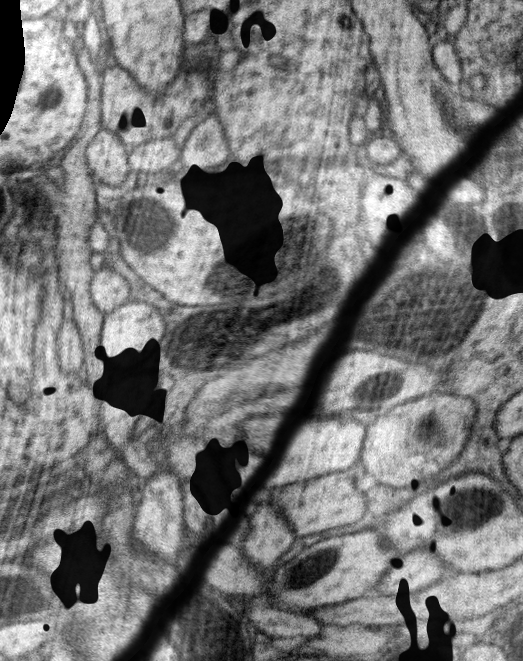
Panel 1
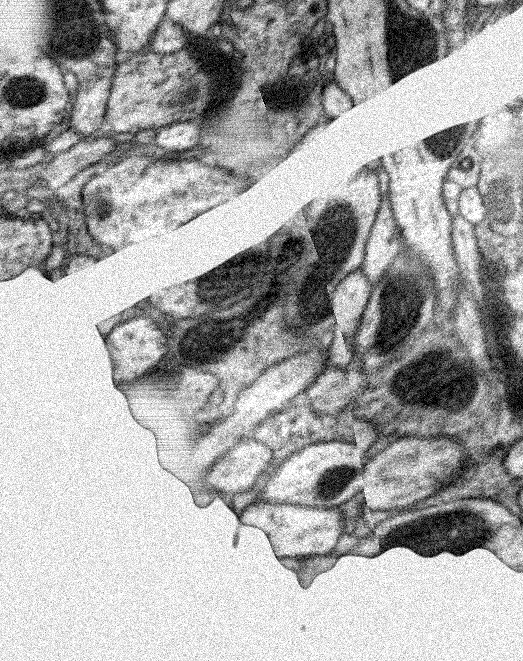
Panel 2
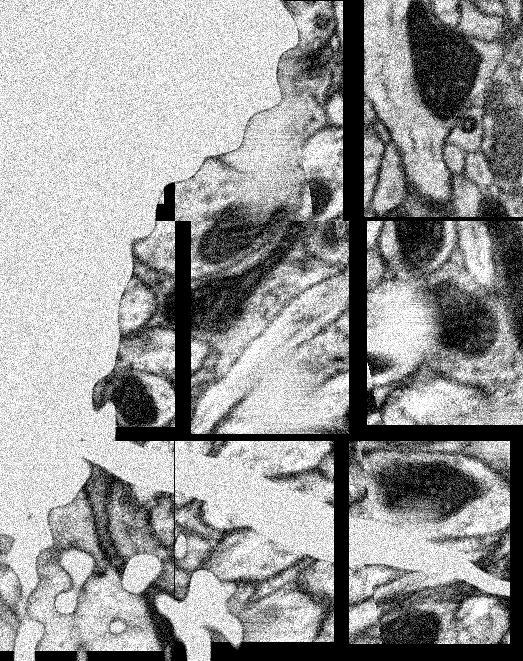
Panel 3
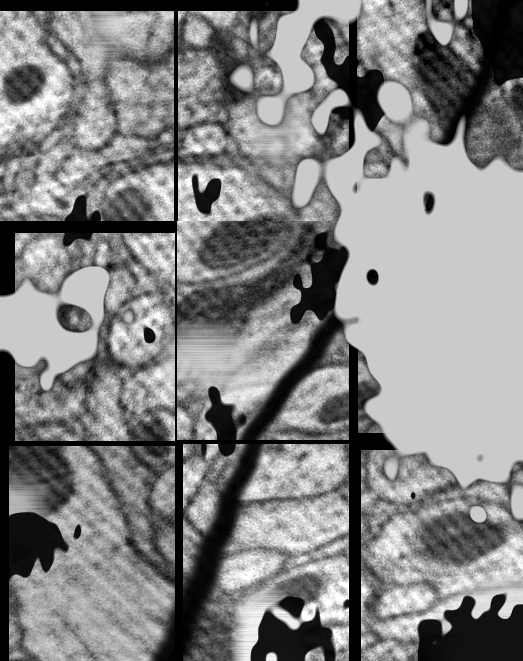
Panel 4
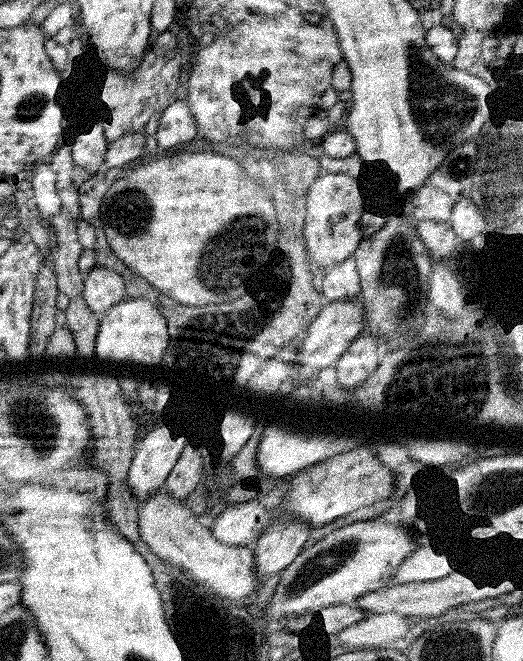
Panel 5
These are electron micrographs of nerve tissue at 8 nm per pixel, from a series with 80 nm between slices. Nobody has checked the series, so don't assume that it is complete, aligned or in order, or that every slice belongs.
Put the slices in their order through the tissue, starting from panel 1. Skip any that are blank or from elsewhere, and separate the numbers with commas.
1, 5, 4, 3, 2

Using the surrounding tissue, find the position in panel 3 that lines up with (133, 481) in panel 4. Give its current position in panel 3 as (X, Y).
(104, 484)

